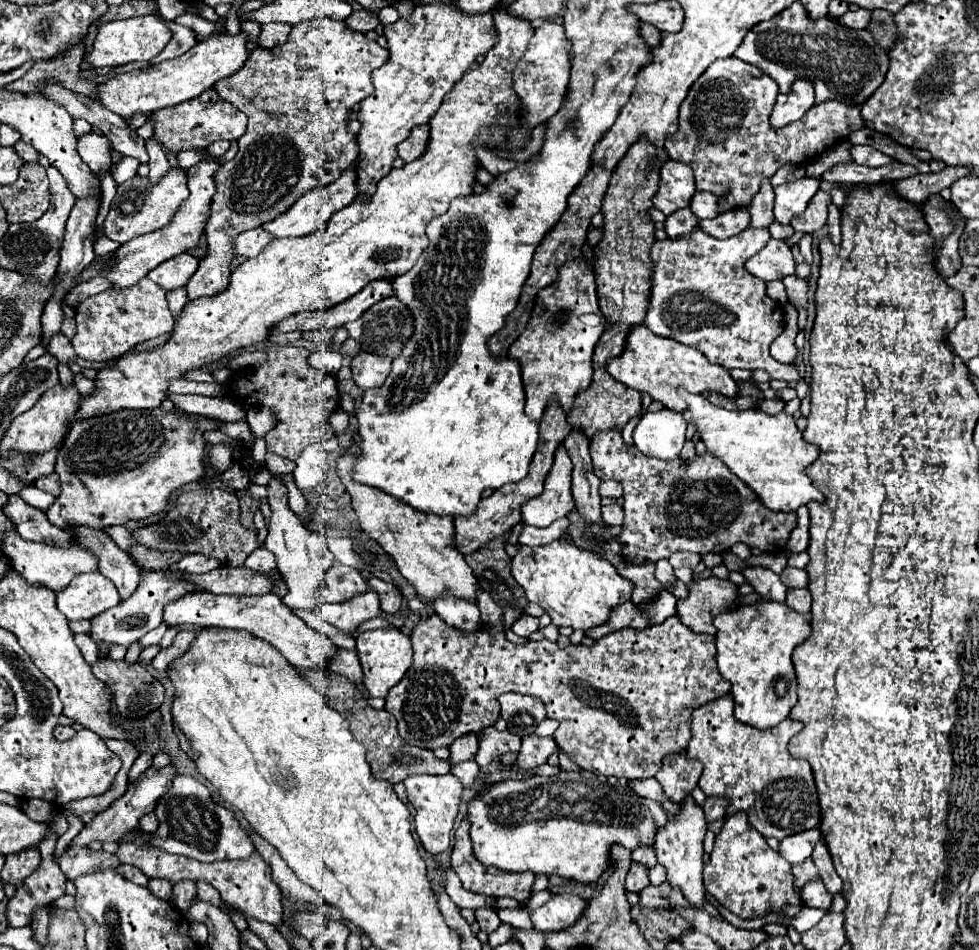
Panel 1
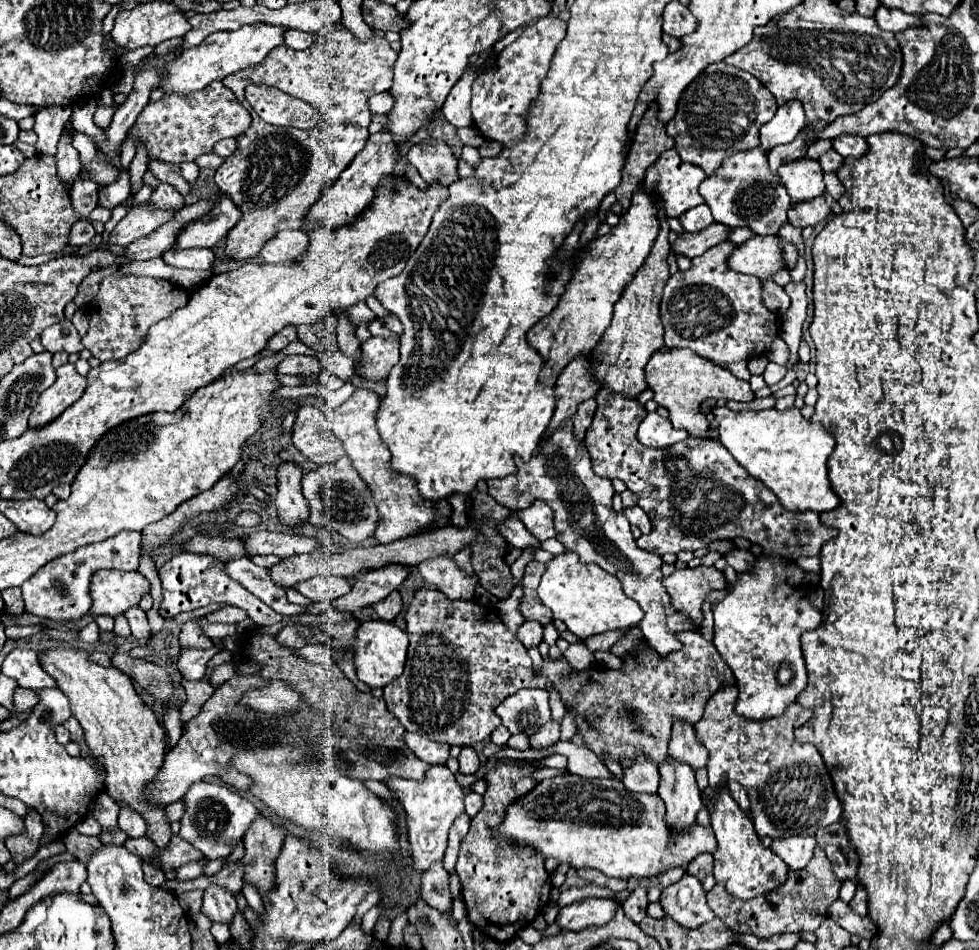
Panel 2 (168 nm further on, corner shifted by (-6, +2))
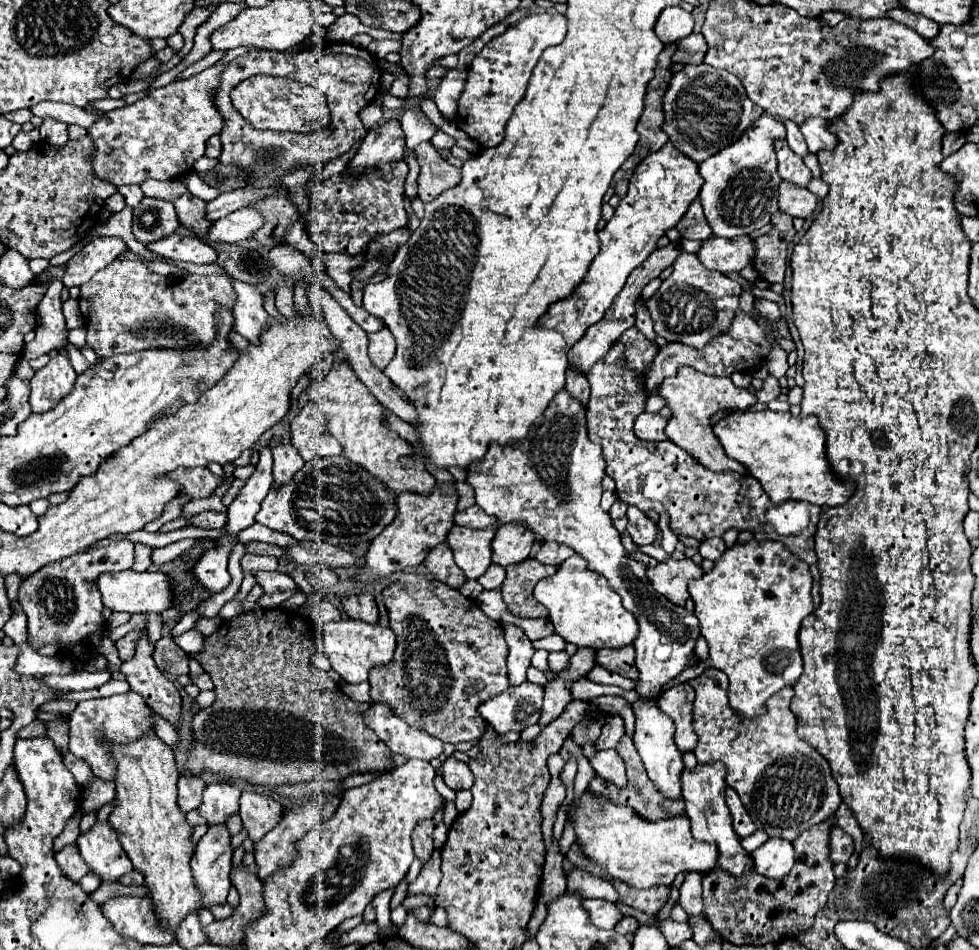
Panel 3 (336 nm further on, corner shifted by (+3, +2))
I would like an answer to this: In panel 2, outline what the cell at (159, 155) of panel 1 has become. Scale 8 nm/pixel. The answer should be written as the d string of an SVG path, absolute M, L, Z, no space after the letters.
M159 181L159 185L155 187L155 191L151 195L151 203L155 207L163 207L163 209L181 209L183 207L183 195L173 185Z

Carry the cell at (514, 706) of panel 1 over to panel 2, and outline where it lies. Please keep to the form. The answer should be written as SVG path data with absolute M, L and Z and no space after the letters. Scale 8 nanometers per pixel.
M521 689L509 695L495 711L511 733L531 735L551 719L549 693L545 689Z

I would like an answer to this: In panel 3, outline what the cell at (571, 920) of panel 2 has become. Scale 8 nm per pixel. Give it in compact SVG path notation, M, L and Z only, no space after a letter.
M584 899L584 909L590 913L592 923L598 929L606 929L606 931L612 931L618 925L618 921L624 917L616 903L604 899Z

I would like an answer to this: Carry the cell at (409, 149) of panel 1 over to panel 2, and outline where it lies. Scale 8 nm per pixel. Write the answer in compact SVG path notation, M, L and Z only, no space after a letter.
M427 137L411 145L407 159L419 169L425 181L443 181L443 185L451 185L457 179L457 161L451 147L441 139Z

